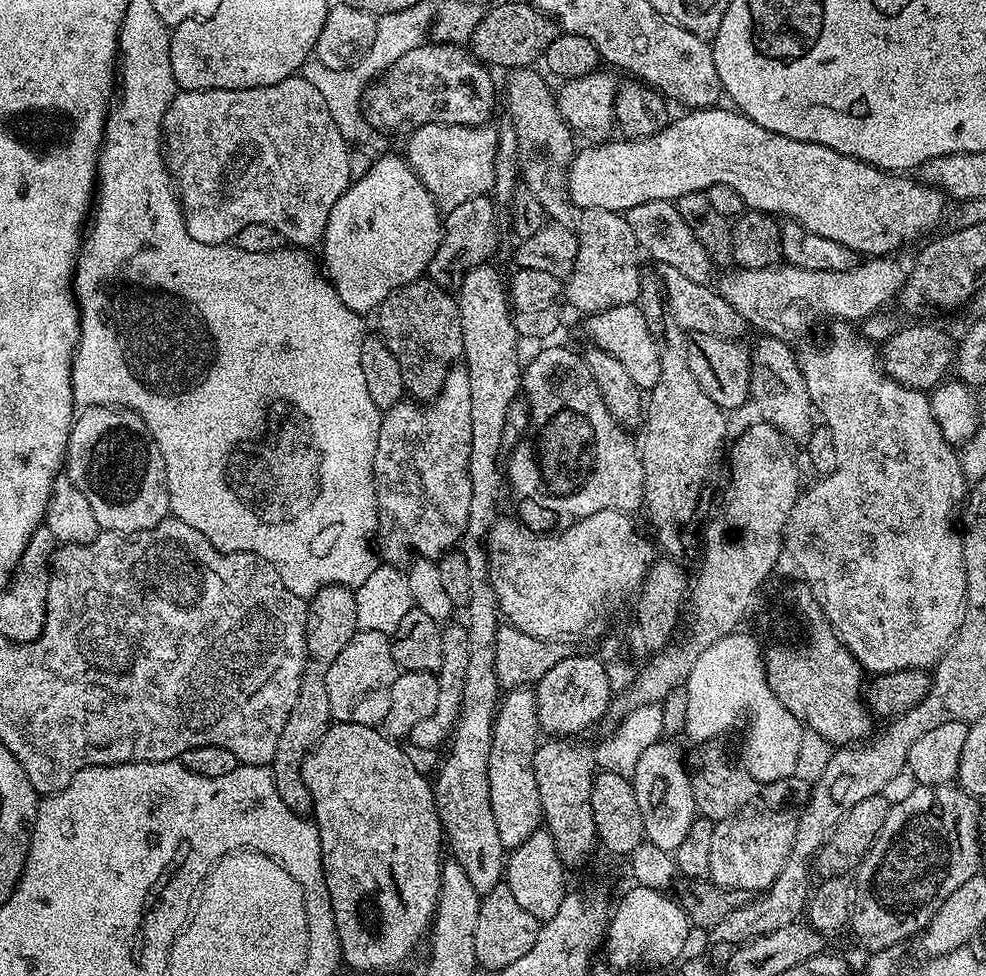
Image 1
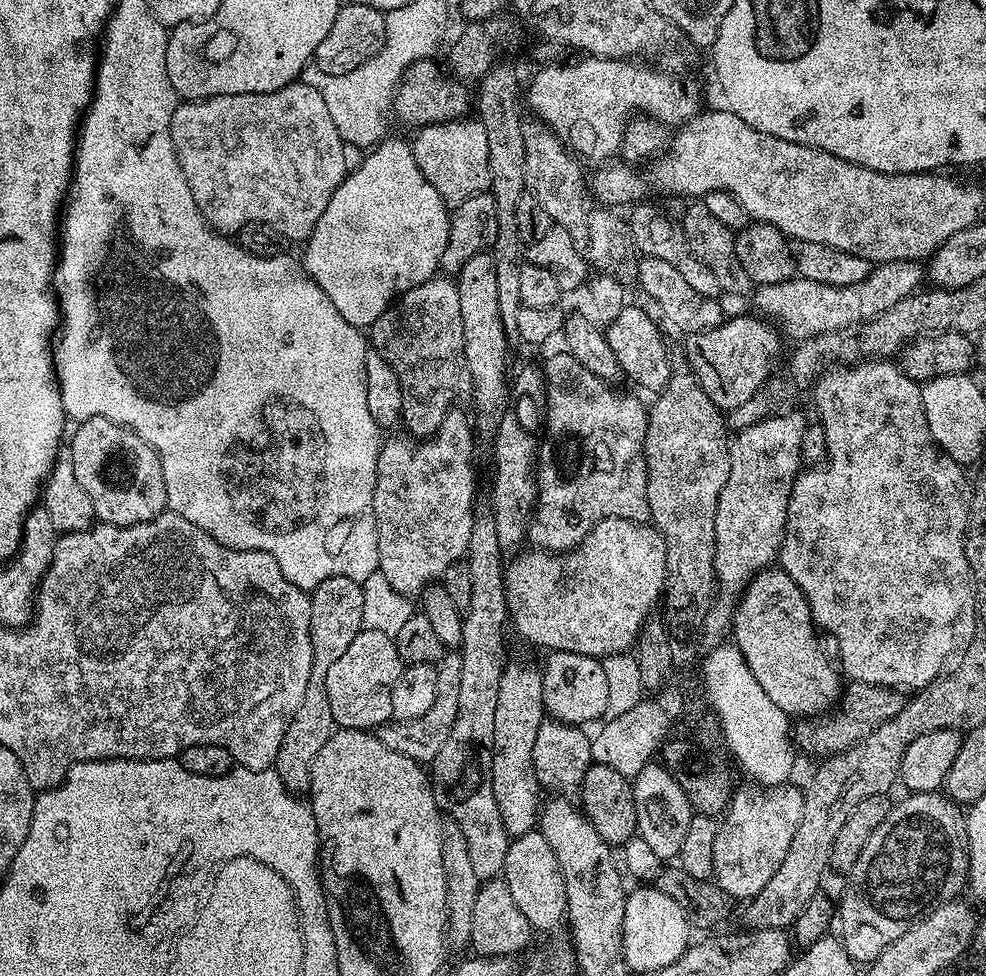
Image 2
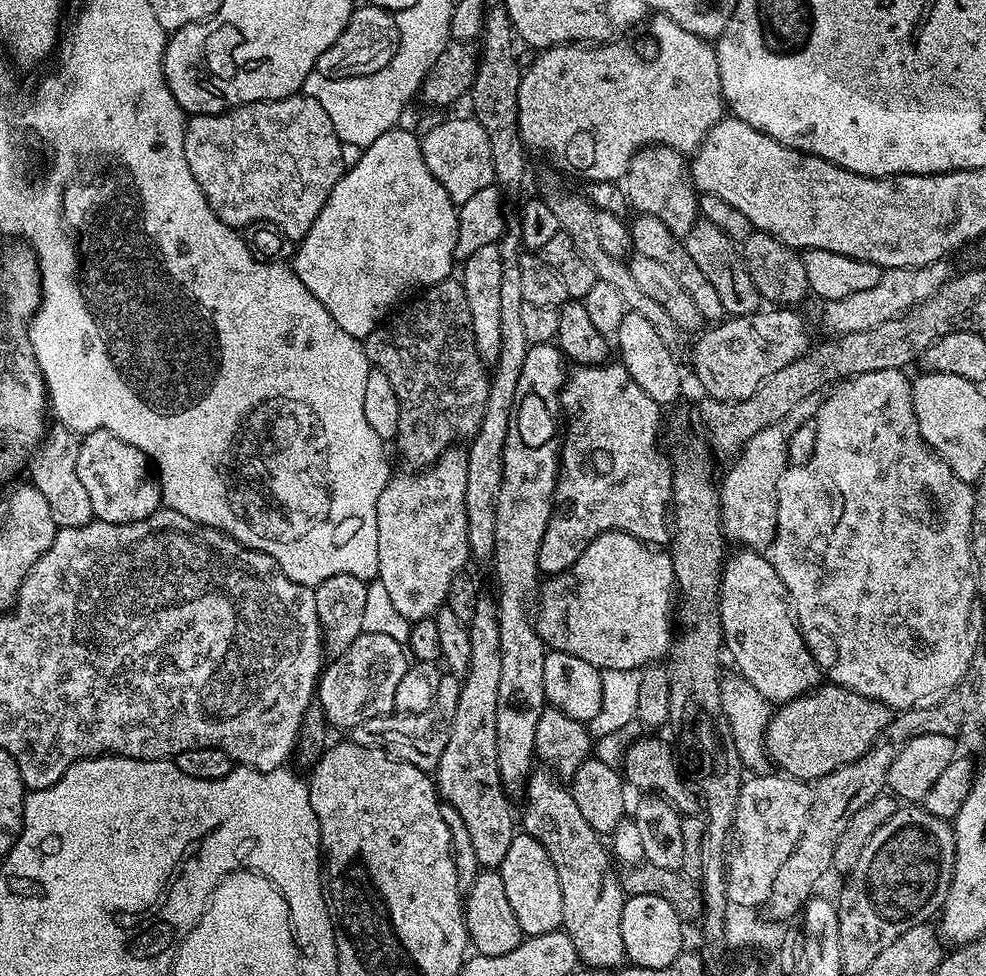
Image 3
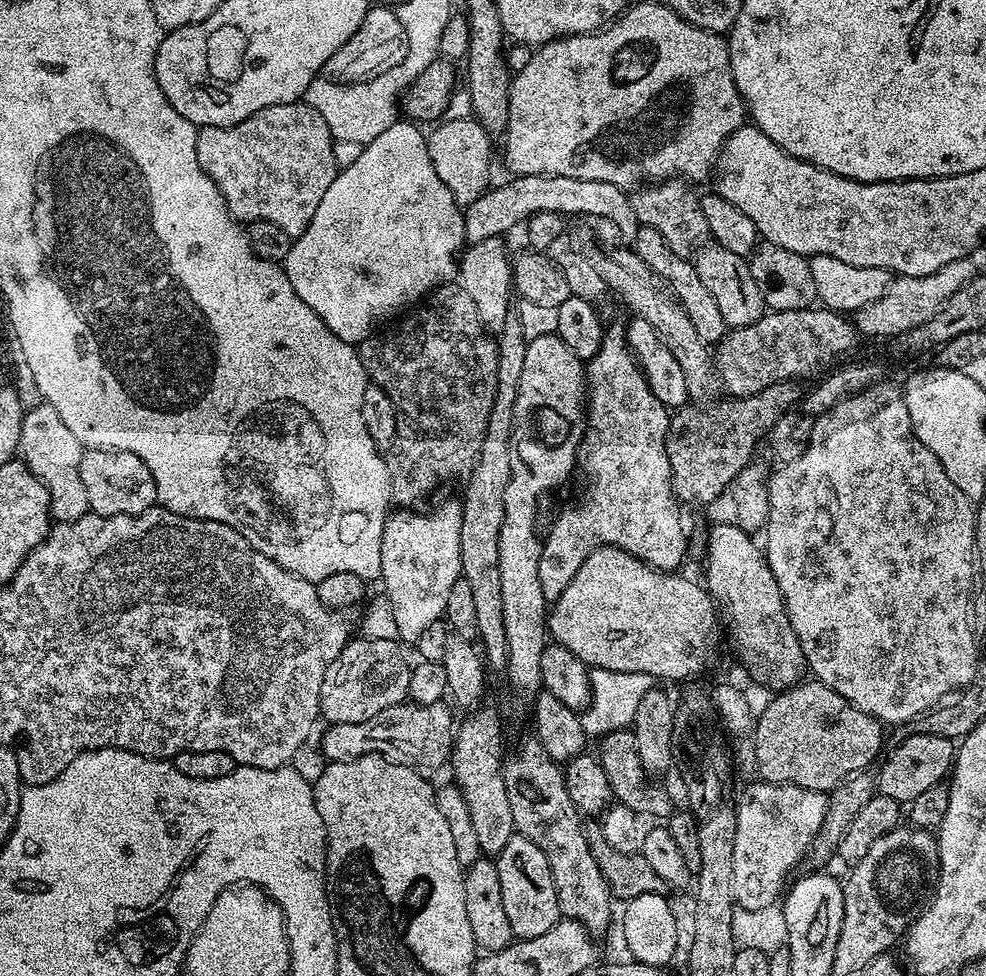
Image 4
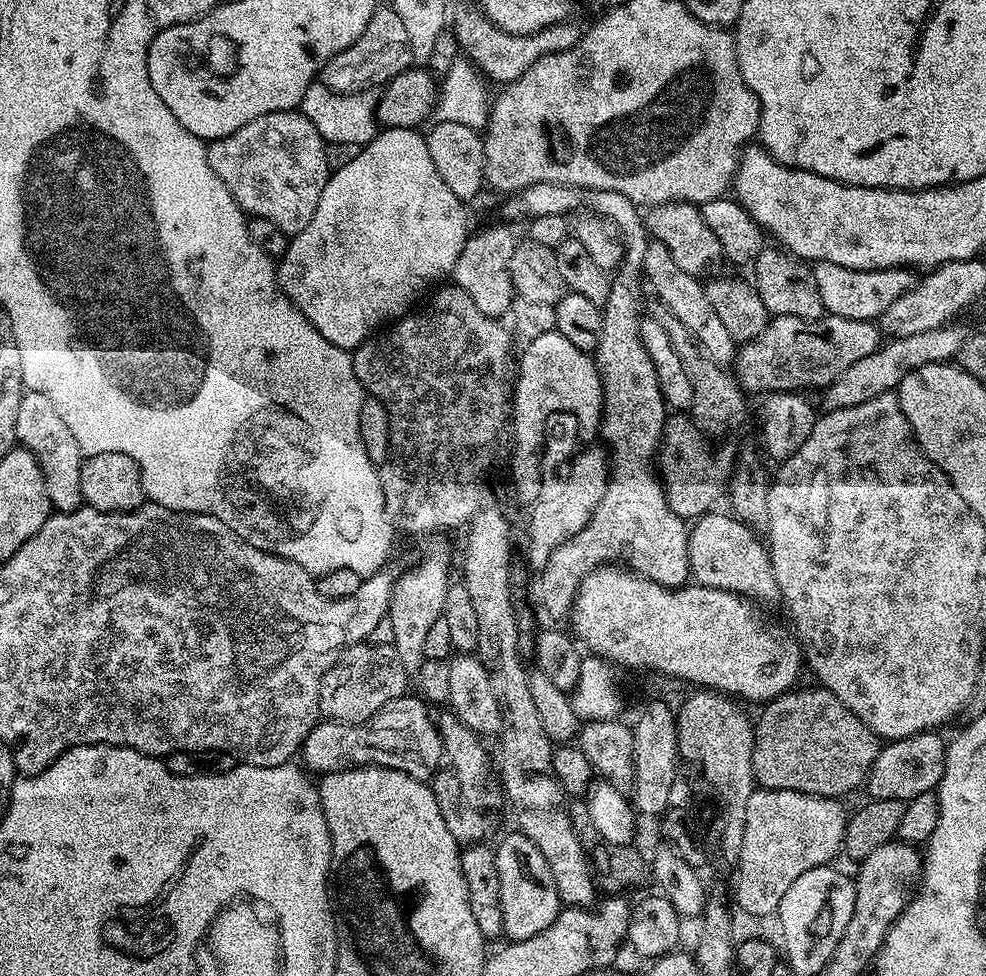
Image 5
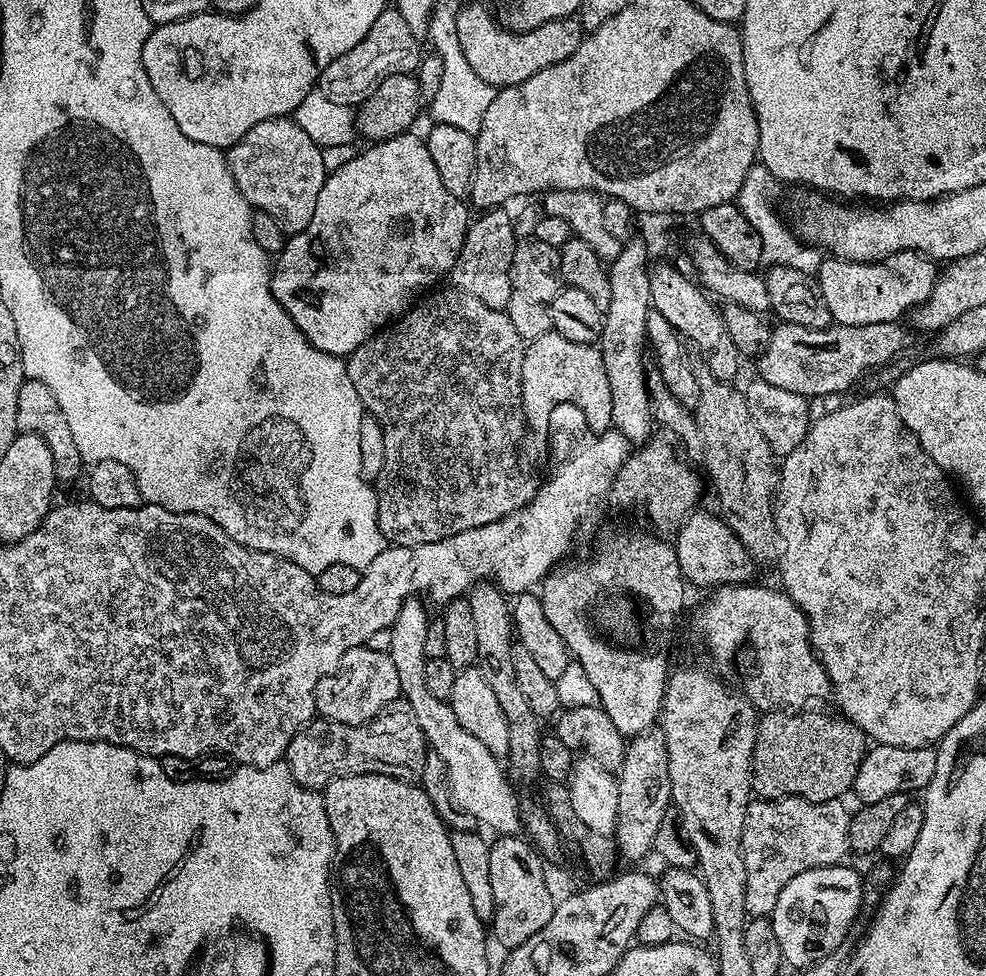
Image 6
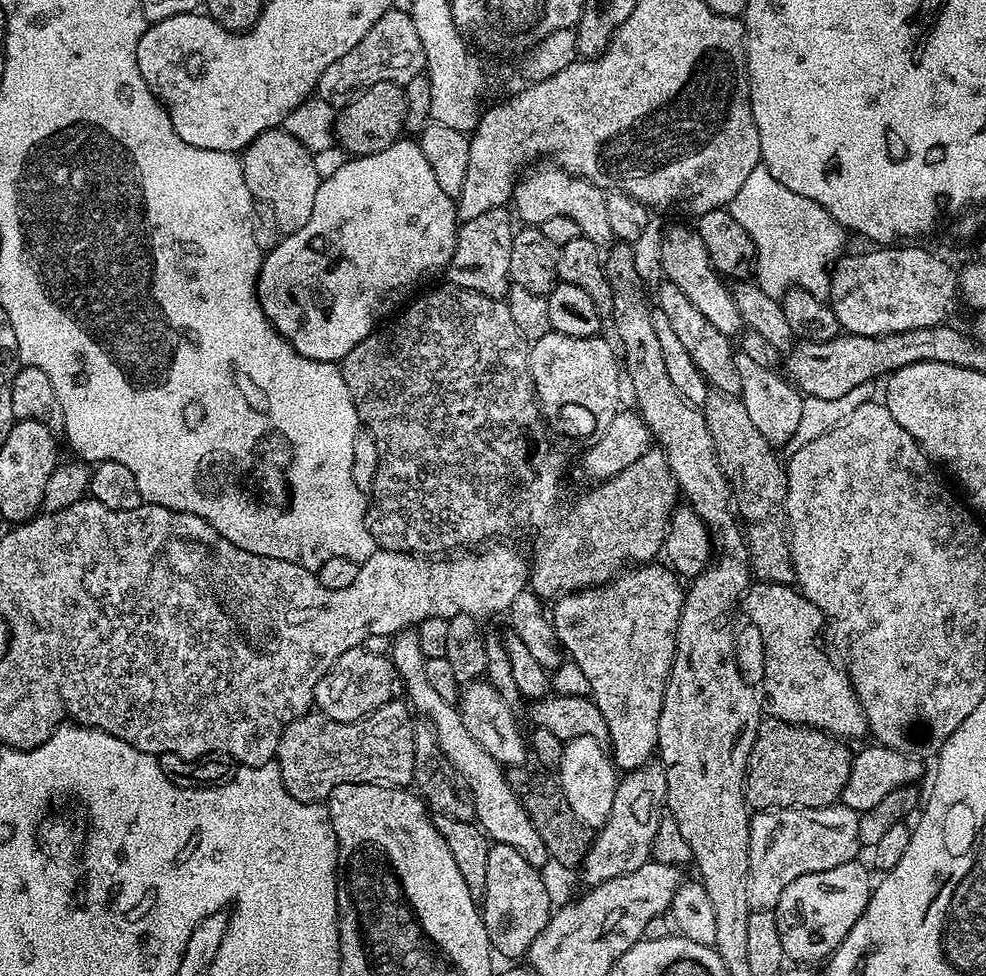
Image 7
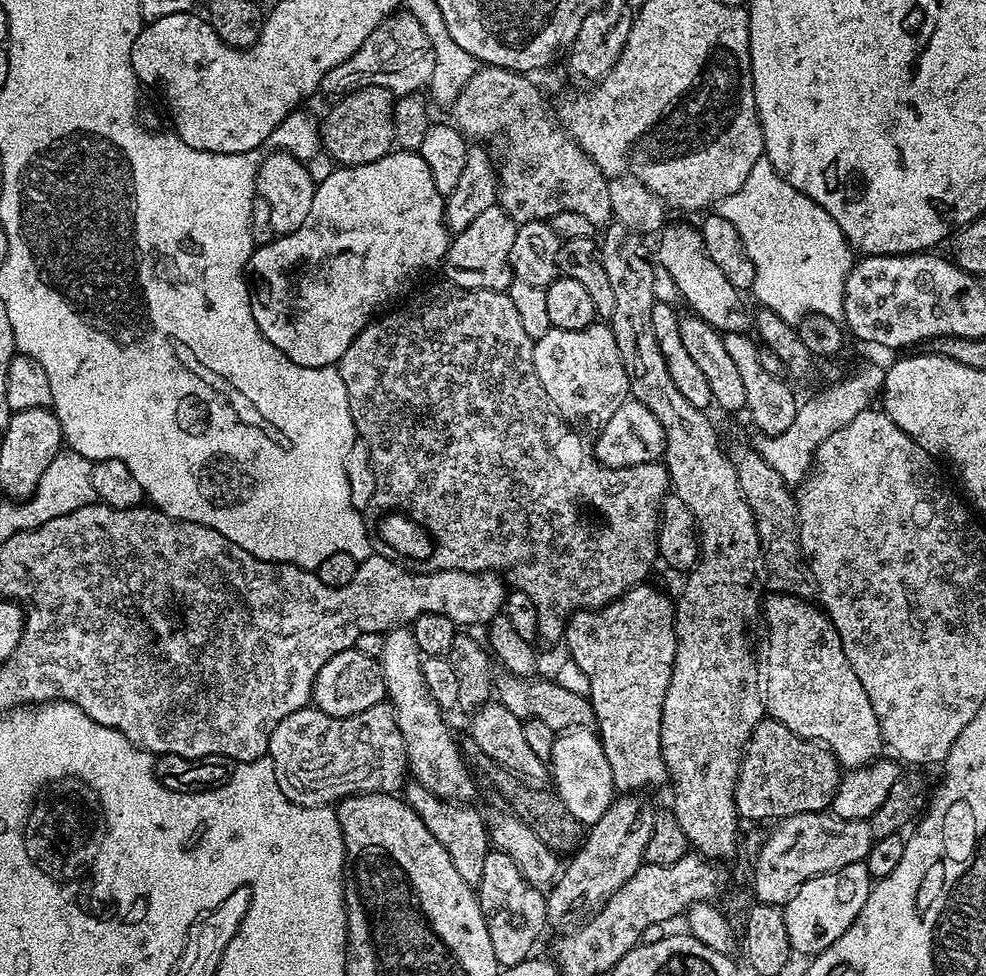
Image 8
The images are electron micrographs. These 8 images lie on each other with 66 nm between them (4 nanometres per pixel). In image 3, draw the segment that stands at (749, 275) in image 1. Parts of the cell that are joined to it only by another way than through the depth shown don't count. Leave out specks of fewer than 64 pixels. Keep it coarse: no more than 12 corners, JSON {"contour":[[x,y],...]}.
{"contour":[[885,268],[870,290],[823,301],[836,336],[874,330],[926,302],[954,269]]}

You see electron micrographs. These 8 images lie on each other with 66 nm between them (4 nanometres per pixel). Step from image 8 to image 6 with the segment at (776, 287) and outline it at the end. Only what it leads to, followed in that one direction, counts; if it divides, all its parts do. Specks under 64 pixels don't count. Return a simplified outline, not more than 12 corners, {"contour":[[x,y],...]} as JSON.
{"contour":[[757,162],[734,202],[769,265],[815,273],[821,249],[776,213],[778,181]]}

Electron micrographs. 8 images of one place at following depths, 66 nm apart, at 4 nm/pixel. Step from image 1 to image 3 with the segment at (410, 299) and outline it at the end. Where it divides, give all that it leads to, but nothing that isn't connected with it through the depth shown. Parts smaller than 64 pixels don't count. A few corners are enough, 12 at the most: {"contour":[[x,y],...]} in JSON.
{"contour":[[464,285],[423,289],[362,343],[423,470],[476,435],[490,372]]}

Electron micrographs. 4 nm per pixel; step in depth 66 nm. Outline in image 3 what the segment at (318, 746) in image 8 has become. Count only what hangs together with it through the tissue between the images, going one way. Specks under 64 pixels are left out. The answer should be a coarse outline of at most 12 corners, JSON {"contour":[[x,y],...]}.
{"contour":[[441,675],[415,714],[370,718],[350,740],[431,773],[450,742],[461,681]]}

